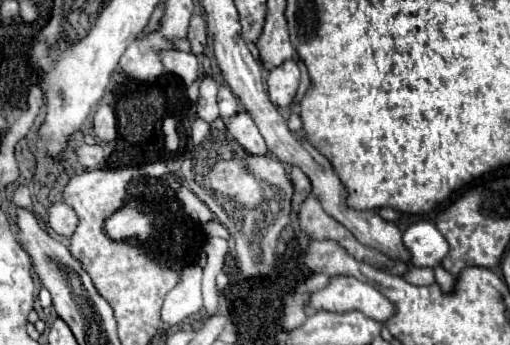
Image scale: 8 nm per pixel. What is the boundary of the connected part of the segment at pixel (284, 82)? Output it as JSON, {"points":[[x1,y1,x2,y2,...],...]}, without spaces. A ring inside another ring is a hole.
{"points":[[293,59,269,71,267,89,269,89,271,101,277,107,283,107,283,109,289,107,297,95,297,87,299,87,299,67]]}

